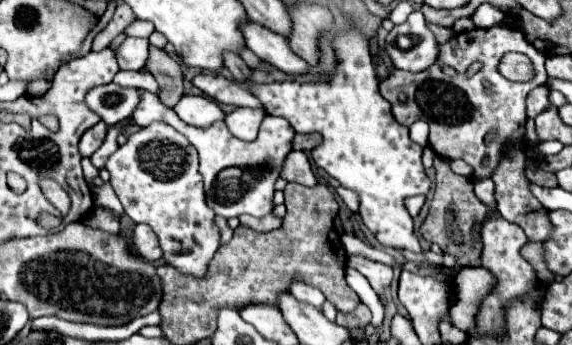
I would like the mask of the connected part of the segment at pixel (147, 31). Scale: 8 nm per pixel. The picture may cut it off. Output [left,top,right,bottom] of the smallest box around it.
[125,21,153,37]

